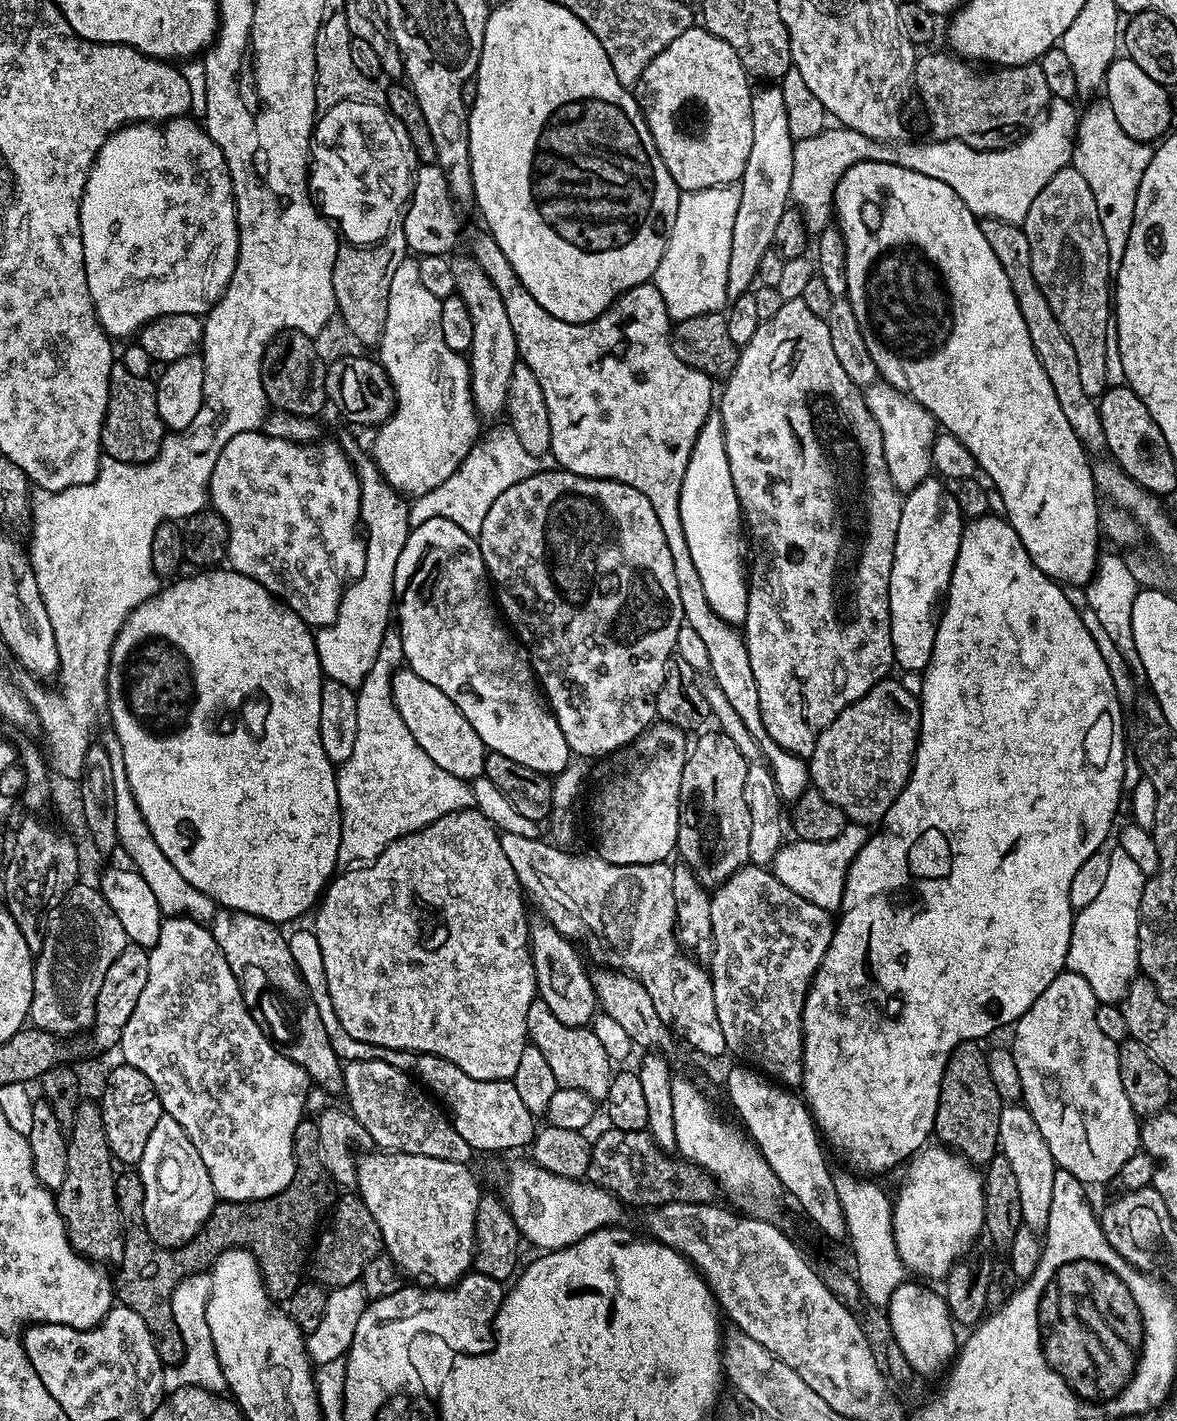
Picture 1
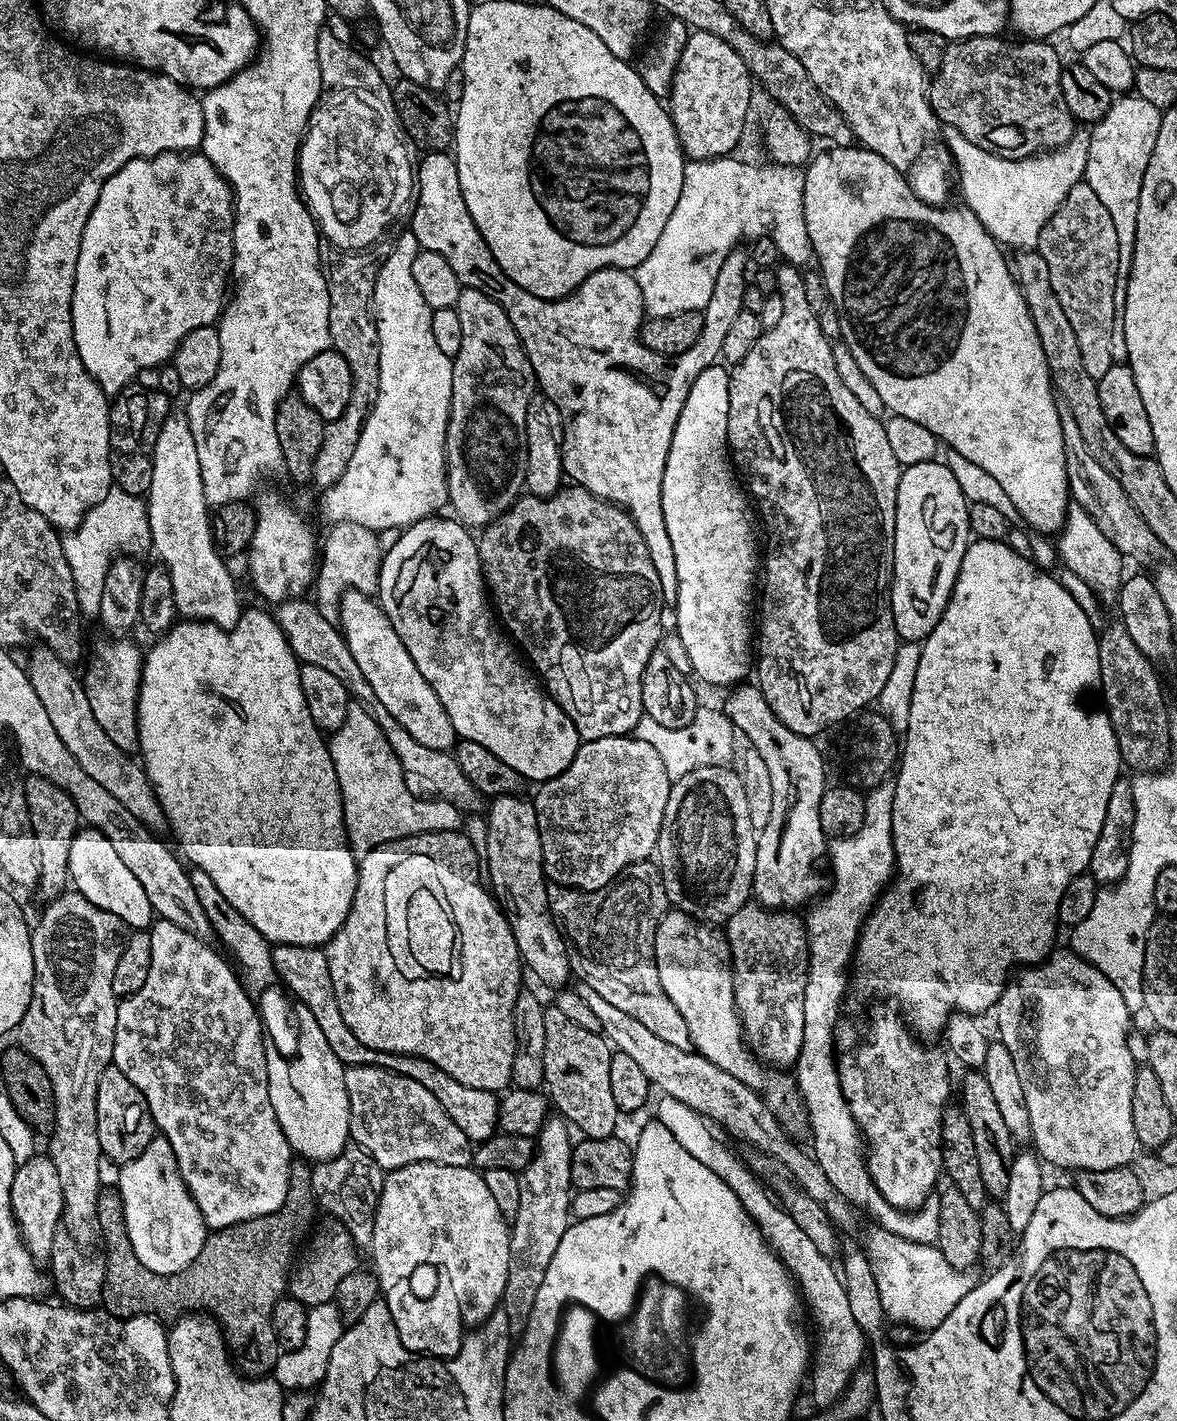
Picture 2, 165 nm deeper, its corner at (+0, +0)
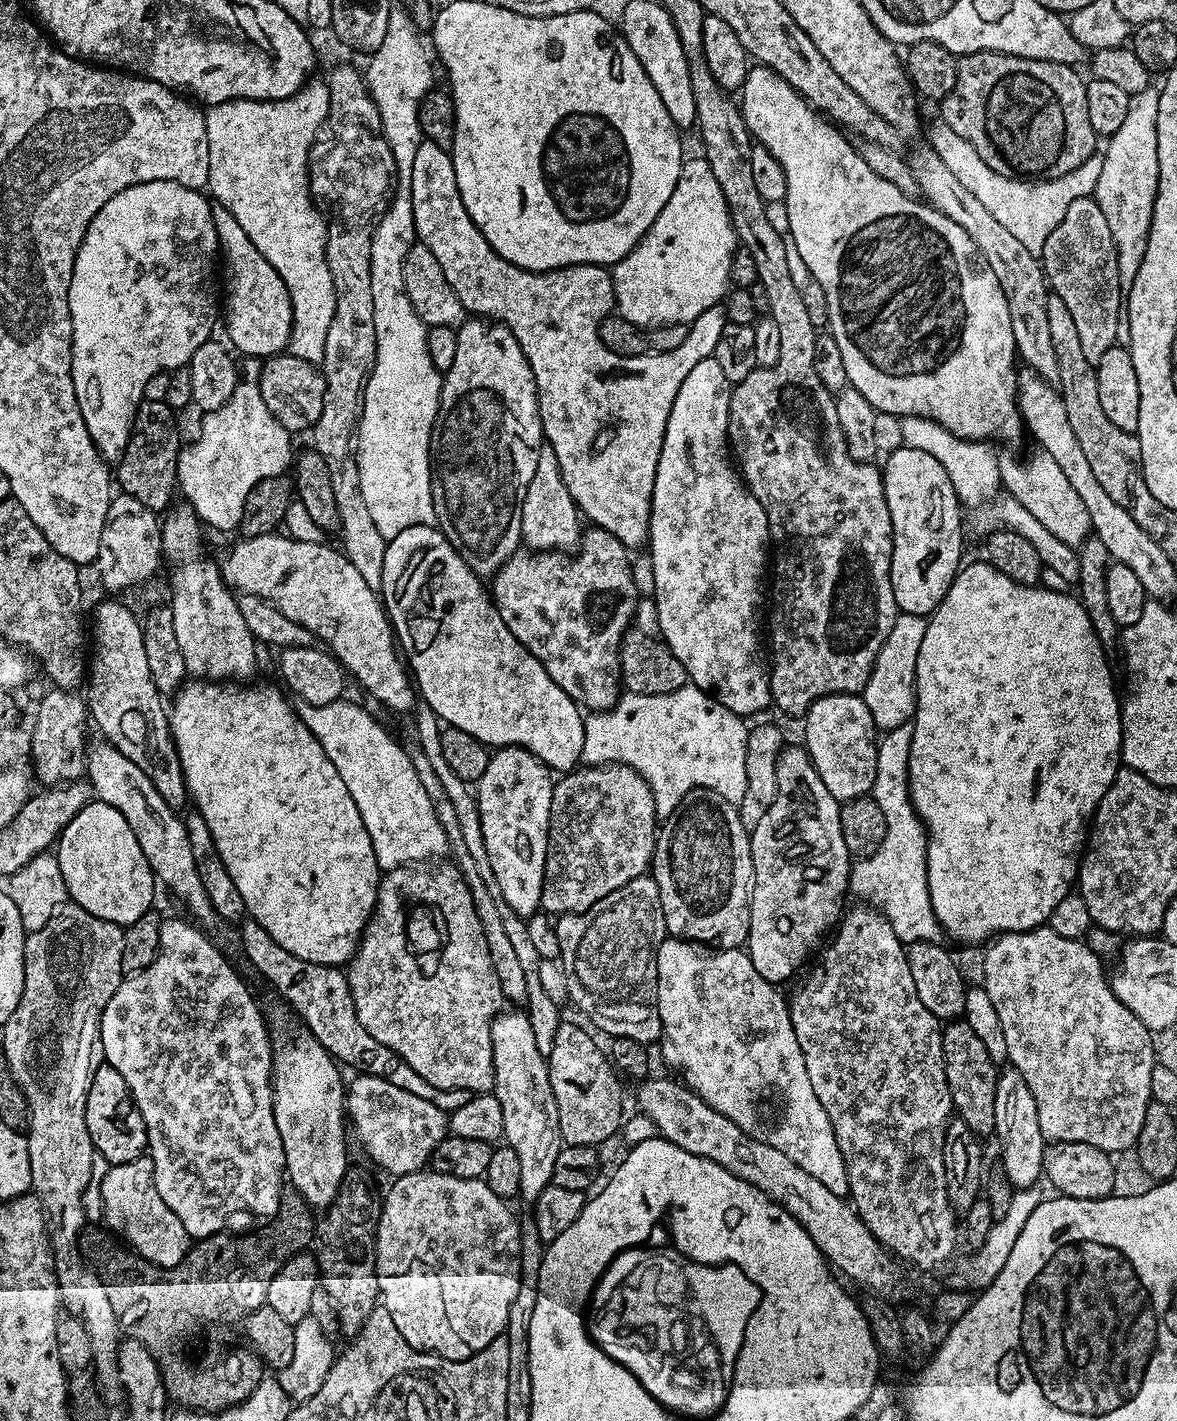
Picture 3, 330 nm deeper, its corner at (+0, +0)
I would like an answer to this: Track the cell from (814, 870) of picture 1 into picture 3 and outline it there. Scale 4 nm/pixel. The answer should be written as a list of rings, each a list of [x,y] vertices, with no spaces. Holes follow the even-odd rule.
[[[903,724],[898,726],[894,730],[883,733],[879,737],[876,746],[876,773],[874,774],[874,786],[870,793],[874,802],[878,802],[879,808],[882,810],[883,816],[886,818],[886,838],[882,838],[882,846],[878,846],[878,850],[874,850],[874,854],[857,859],[855,863],[851,865],[848,873],[848,886],[851,895],[854,897],[861,896],[861,901],[867,902],[869,905],[875,906],[883,915],[887,916],[888,922],[894,934],[898,937],[906,946],[912,945],[916,941],[924,941],[926,943],[941,944],[945,943],[946,937],[944,934],[944,927],[938,922],[938,918],[934,914],[934,906],[930,906],[930,886],[926,882],[926,846],[928,845],[928,833],[924,830],[924,823],[920,821],[920,815],[914,810],[912,805],[912,799],[908,793],[908,767],[910,766],[910,742],[912,741],[912,726],[911,724]]]

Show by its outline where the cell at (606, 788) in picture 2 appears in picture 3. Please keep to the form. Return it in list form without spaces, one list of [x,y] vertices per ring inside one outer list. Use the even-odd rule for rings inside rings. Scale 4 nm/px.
[[[625,764],[587,765],[559,777],[551,794],[541,909],[552,916],[582,913],[626,882],[645,875],[651,867],[657,831],[658,817],[653,792],[632,767]]]

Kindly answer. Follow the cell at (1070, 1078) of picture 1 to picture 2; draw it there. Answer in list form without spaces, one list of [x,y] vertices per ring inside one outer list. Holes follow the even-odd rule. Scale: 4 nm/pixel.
[[[1071,950],[1053,951],[1048,959],[1035,965],[1024,966],[1009,979],[1004,993],[998,998],[994,1009],[996,1015],[996,1028],[1000,1031],[999,1043],[1010,1050],[1014,1057],[1014,1067],[1018,1070],[1018,1078],[1022,1078],[1022,1090],[1026,1094],[1026,1110],[1030,1110],[1030,1130],[1032,1131],[1031,1143],[1034,1151],[1045,1165],[1053,1164],[1056,1168],[1072,1168],[1076,1172],[1093,1172],[1094,1170],[1114,1170],[1131,1165],[1132,1159],[1138,1153],[1136,1135],[1134,1134],[1134,1118],[1130,1114],[1130,1098],[1134,1094],[1134,1078],[1138,1065],[1130,1056],[1127,1046],[1127,1034],[1130,1029],[1130,1013],[1126,1002],[1122,1002],[1122,994],[1118,994],[1118,986],[1106,978],[1090,962]]]

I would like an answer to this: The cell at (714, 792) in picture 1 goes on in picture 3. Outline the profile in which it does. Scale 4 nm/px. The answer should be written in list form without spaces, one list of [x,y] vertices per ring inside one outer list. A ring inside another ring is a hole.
[[[709,788],[690,790],[659,825],[650,875],[658,886],[667,935],[701,946],[740,948],[747,945],[752,894],[752,838],[744,829],[741,809]]]

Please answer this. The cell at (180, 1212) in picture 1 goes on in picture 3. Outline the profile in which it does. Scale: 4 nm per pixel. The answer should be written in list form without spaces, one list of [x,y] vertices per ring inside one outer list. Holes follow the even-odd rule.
[[[147,1154],[134,1162],[111,1165],[102,1178],[102,1220],[117,1237],[126,1241],[127,1247],[137,1256],[160,1268],[173,1268],[187,1254],[190,1237],[178,1214],[162,1202],[162,1194],[158,1194],[154,1186],[153,1174],[152,1157]]]

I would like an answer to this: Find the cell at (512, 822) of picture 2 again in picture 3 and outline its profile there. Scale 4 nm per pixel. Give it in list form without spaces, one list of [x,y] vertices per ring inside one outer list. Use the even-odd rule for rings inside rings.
[[[524,748],[495,749],[488,757],[486,774],[482,774],[482,778],[474,785],[476,805],[482,822],[482,838],[486,842],[486,854],[490,858],[490,870],[494,870],[502,897],[523,918],[541,911],[553,785],[553,773],[537,756]]]

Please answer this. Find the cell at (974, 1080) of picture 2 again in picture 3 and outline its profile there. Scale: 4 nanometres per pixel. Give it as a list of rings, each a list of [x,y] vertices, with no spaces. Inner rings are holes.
[[[962,1018],[943,1025],[942,1054],[944,1055],[946,1082],[952,1095],[952,1106],[955,1115],[966,1122],[966,1126],[970,1126],[970,1130],[974,1130],[977,1138],[991,1137],[996,1130],[994,1126],[994,1094],[996,1093],[998,1065],[992,1061],[990,1054],[986,1054],[986,1046],[978,1039],[978,1034],[974,1034],[974,1030],[970,1030],[970,1026]]]

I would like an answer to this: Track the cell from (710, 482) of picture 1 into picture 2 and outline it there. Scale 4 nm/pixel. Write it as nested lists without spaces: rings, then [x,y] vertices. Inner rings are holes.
[[[717,362],[711,364],[706,370],[702,370],[702,374],[698,374],[698,378],[694,378],[694,386],[690,386],[690,394],[686,394],[686,402],[682,406],[682,414],[678,414],[678,422],[674,426],[674,438],[670,442],[670,454],[666,458],[666,470],[662,474],[662,518],[666,518],[666,534],[670,534],[670,547],[674,550],[674,567],[678,570],[678,594],[674,601],[677,610],[678,624],[675,633],[680,635],[682,643],[686,646],[686,652],[690,656],[690,666],[697,681],[705,680],[708,684],[717,684],[718,687],[727,689],[729,686],[735,686],[741,682],[747,681],[750,676],[750,669],[754,664],[754,596],[752,600],[752,587],[758,584],[758,552],[756,556],[756,532],[758,536],[758,524],[754,519],[754,508],[750,503],[750,496],[742,487],[741,481],[738,479],[737,469],[734,467],[728,450],[728,415],[730,414],[730,372],[723,363]]]

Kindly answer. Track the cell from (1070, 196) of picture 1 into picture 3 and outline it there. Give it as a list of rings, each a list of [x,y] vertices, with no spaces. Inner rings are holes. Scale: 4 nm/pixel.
[[[1083,196],[1066,210],[1066,218],[1050,230],[1050,238],[1046,238],[1046,246],[1039,259],[1044,266],[1044,279],[1049,289],[1062,302],[1066,302],[1066,310],[1074,318],[1078,329],[1078,339],[1086,354],[1086,362],[1096,364],[1106,350],[1117,343],[1116,335],[1122,332],[1122,293],[1118,282],[1118,250],[1114,246],[1114,234],[1110,234],[1110,225],[1106,223],[1106,214],[1102,214],[1102,206],[1092,196]]]

